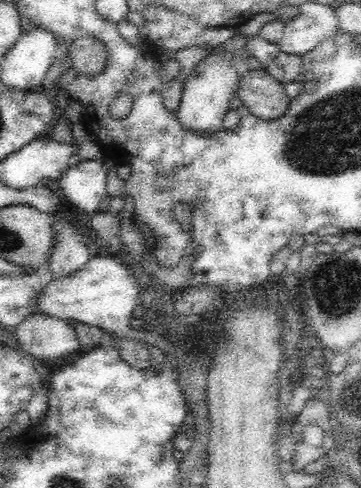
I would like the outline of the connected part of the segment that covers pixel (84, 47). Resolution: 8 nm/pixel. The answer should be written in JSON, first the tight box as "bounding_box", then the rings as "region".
{"bounding_box":[67,34,107,77],"region":[[[84,34],[67,41],[71,69],[77,75],[95,77],[107,65],[107,49],[102,40]]]}

